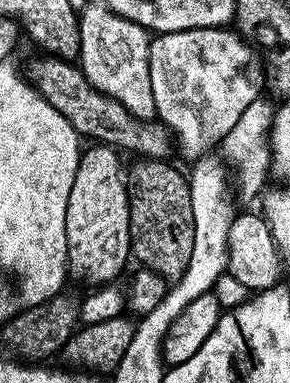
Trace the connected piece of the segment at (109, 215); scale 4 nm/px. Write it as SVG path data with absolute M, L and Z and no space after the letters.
M96 143L94 146L87 146L82 149L77 174L73 174L73 190L69 190L69 202L65 206L65 238L67 239L67 271L72 277L84 280L89 286L108 285L116 281L117 276L126 266L127 260L132 259L131 255L131 200L127 197L127 182L125 179L125 164L119 161L120 153L114 147L106 144Z

